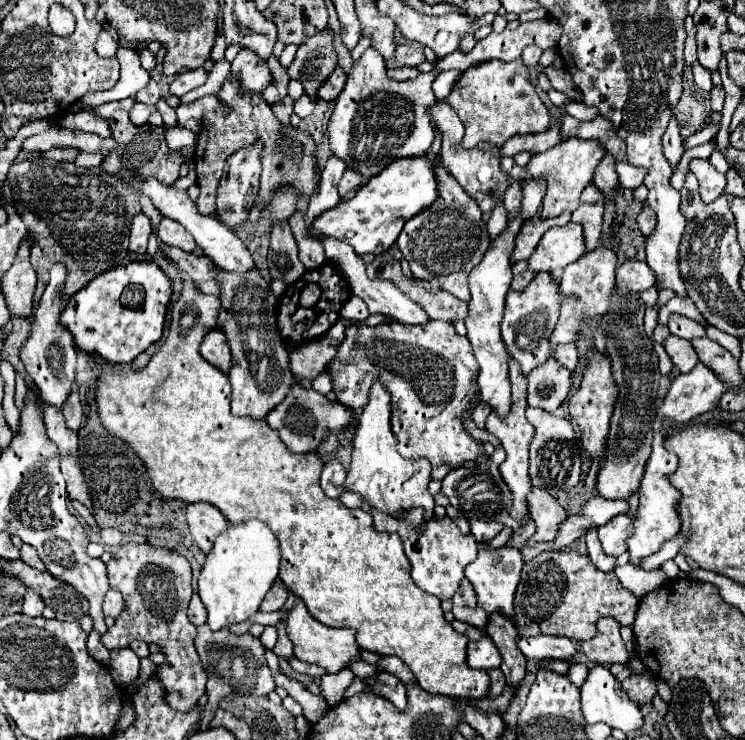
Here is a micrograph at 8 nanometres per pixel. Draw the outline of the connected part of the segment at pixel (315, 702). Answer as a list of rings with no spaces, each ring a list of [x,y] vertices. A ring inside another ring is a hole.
[[[274,674],[274,680],[278,686],[286,688],[288,694],[302,706],[304,716],[314,724],[320,720],[320,716],[324,716],[324,698],[310,694],[298,680],[284,676],[284,674]]]

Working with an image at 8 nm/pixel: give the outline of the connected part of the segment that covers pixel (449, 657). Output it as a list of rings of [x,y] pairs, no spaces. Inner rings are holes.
[[[182,274],[182,294],[180,298],[176,300],[176,304],[172,306],[172,330],[168,332],[164,344],[160,346],[160,350],[150,358],[148,366],[144,370],[132,370],[128,364],[124,366],[112,366],[112,364],[104,364],[102,360],[98,358],[92,358],[90,356],[90,364],[94,364],[94,368],[98,368],[102,372],[100,380],[98,380],[98,390],[96,390],[96,404],[98,404],[98,414],[100,414],[100,420],[102,424],[106,426],[106,430],[118,438],[122,438],[124,442],[128,442],[132,446],[132,450],[140,456],[140,460],[146,464],[148,468],[148,474],[150,474],[150,480],[154,484],[154,488],[166,496],[166,498],[178,498],[178,500],[184,500],[188,504],[192,502],[210,502],[210,504],[216,504],[224,516],[228,516],[230,522],[244,522],[244,520],[250,520],[250,518],[256,518],[256,520],[262,520],[270,526],[270,530],[276,534],[276,538],[280,540],[280,548],[282,548],[282,566],[280,566],[280,580],[284,582],[284,586],[294,592],[296,596],[300,596],[306,606],[308,606],[308,612],[322,624],[330,626],[330,628],[354,628],[356,630],[356,644],[362,648],[362,650],[368,650],[368,652],[374,652],[374,654],[380,654],[380,656],[398,656],[410,670],[412,674],[416,676],[418,684],[430,692],[430,694],[440,694],[440,696],[452,696],[452,698],[468,698],[468,700],[480,700],[484,696],[488,696],[488,672],[486,670],[474,670],[466,664],[466,644],[468,644],[468,638],[458,634],[446,620],[444,620],[444,612],[440,608],[440,600],[424,590],[420,590],[414,582],[412,582],[412,576],[410,576],[410,562],[402,550],[402,540],[396,536],[396,534],[386,534],[386,532],[376,532],[372,528],[372,514],[362,510],[362,508],[356,508],[356,510],[350,510],[350,508],[344,508],[340,504],[340,500],[334,500],[334,498],[328,498],[322,488],[320,488],[320,472],[324,468],[324,462],[314,454],[314,452],[308,452],[308,454],[294,454],[290,452],[284,442],[280,440],[280,436],[276,434],[276,430],[272,430],[268,426],[266,420],[254,420],[254,418],[238,418],[238,416],[232,416],[230,414],[230,382],[228,382],[228,376],[220,370],[216,370],[216,366],[212,366],[210,362],[206,362],[200,352],[198,352],[198,346],[202,342],[202,338],[212,330],[216,328],[216,318],[218,318],[218,312],[220,312],[220,298],[216,296],[206,296],[202,292],[196,290],[194,282]]]

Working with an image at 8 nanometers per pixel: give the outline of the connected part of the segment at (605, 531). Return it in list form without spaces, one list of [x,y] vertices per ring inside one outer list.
[[[618,514],[598,530],[604,554],[618,558],[626,552],[626,538],[632,534],[632,520],[628,514]]]

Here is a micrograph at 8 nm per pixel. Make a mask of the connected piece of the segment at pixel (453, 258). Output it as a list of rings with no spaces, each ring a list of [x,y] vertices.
[[[436,130],[436,140],[430,146],[428,158],[434,164],[436,170],[436,182],[440,190],[440,198],[428,206],[428,210],[422,210],[414,218],[410,218],[402,234],[398,236],[396,244],[404,258],[410,262],[410,270],[418,280],[438,280],[440,288],[454,294],[456,298],[468,302],[470,290],[468,290],[468,272],[480,262],[484,252],[490,246],[490,236],[486,230],[486,224],[482,220],[482,210],[476,206],[476,202],[468,194],[456,194],[456,180],[442,168],[440,160],[440,130]]]

